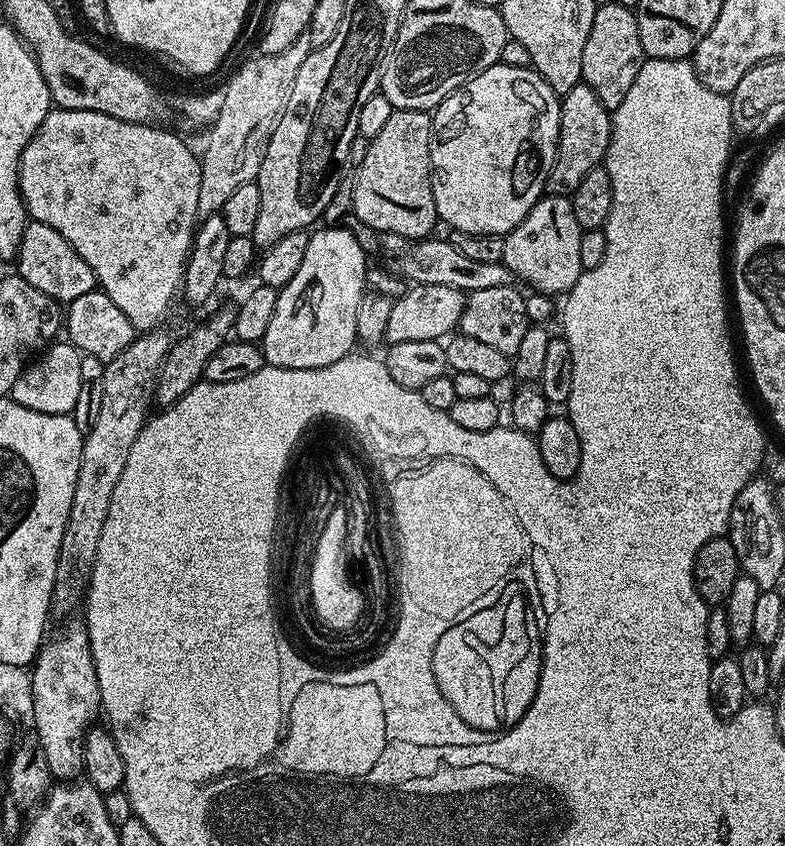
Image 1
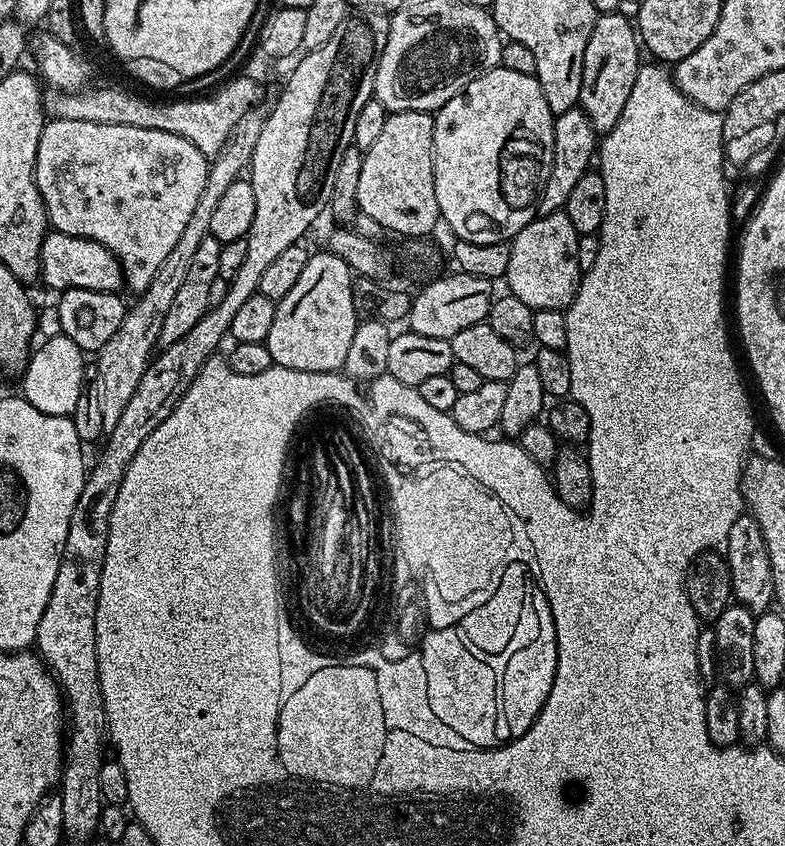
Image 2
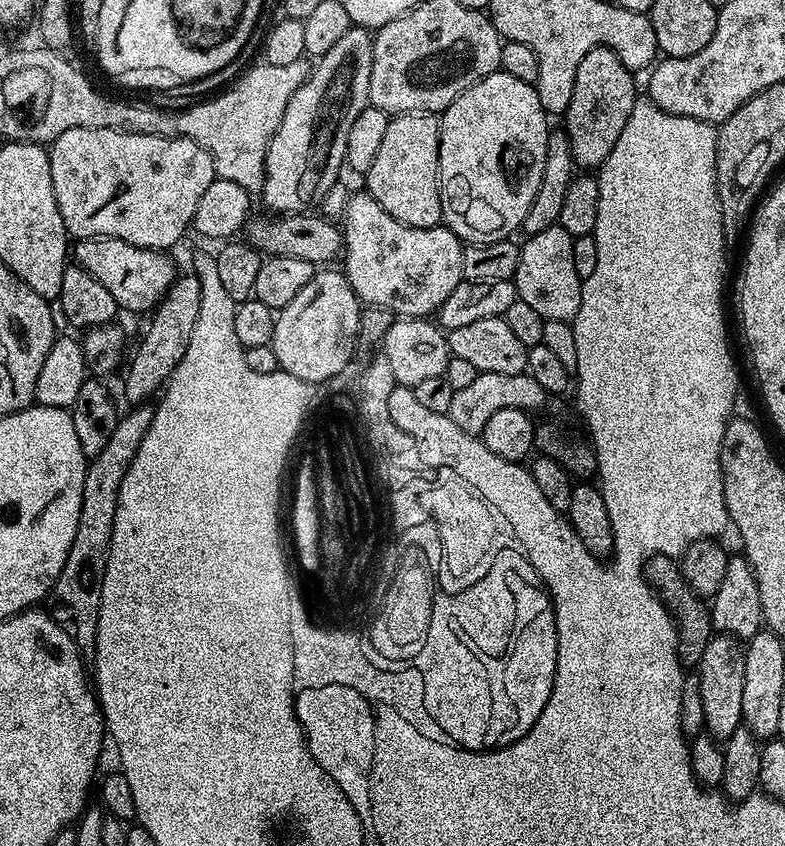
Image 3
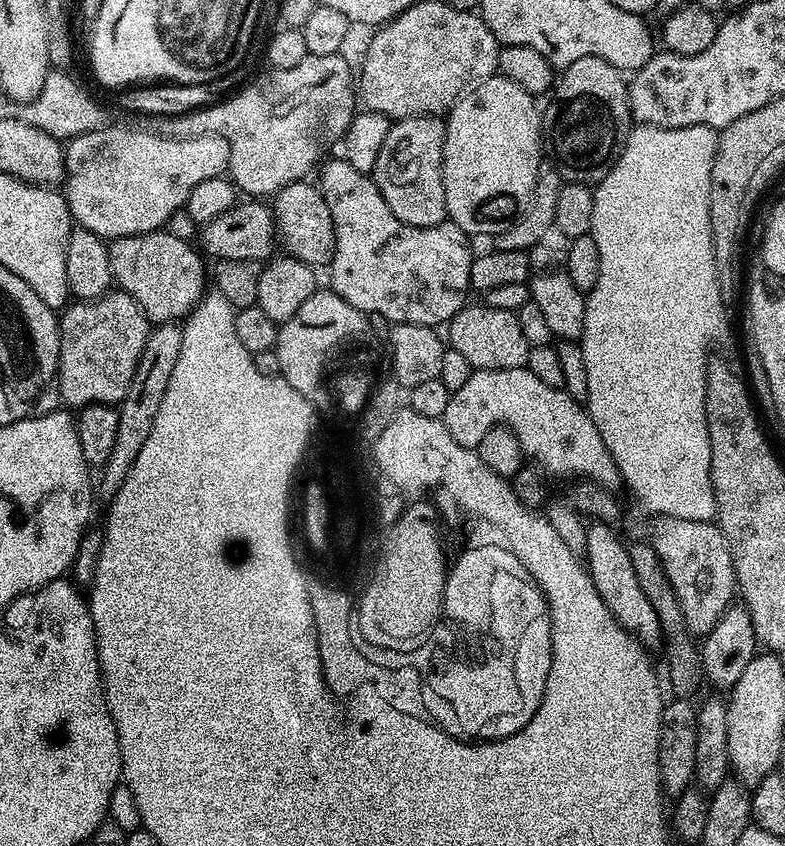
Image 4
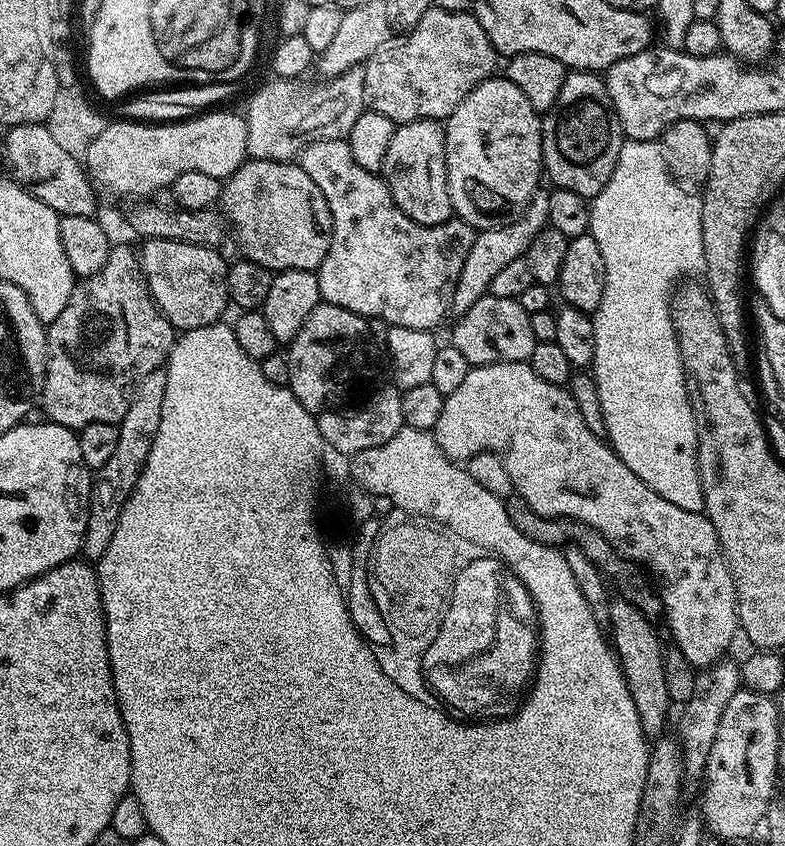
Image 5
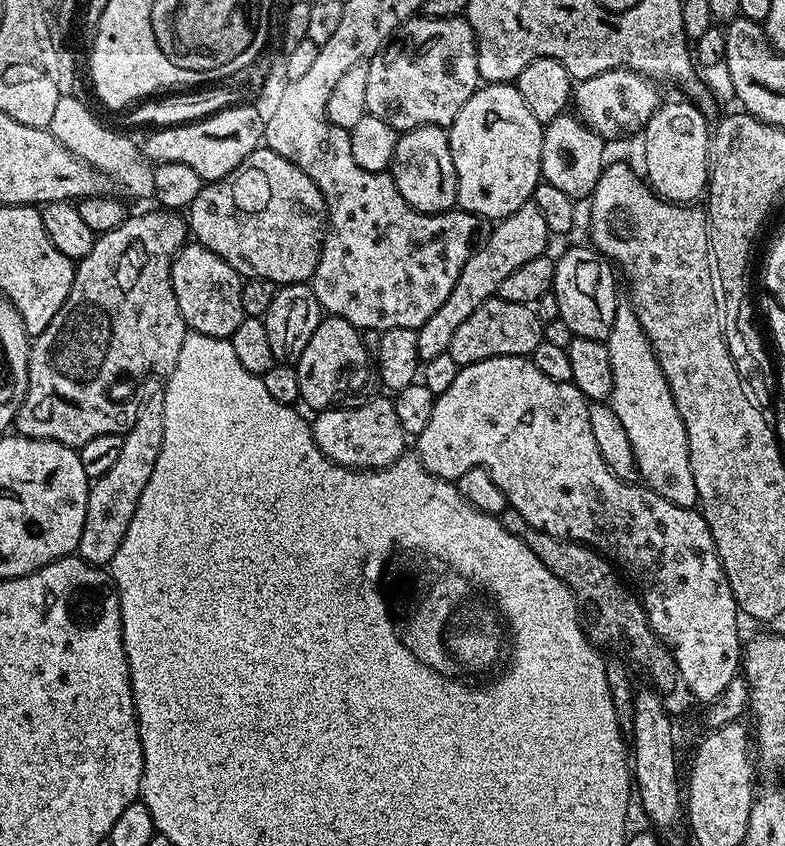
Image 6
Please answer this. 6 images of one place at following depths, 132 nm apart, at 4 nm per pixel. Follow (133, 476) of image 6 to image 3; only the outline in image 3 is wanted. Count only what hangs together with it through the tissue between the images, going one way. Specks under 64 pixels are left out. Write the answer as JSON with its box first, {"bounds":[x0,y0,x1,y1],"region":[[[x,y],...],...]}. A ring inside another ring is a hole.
{"bounds":[124,274,202,406],"region":[[[195,274],[177,275],[170,290],[160,299],[154,309],[152,321],[132,356],[128,373],[124,376],[124,396],[129,405],[140,406],[147,396],[155,397],[167,385],[172,371],[182,362],[182,354],[186,354],[186,346],[190,346],[190,338],[194,335],[194,322],[198,322],[198,306],[202,299],[202,286]]]}

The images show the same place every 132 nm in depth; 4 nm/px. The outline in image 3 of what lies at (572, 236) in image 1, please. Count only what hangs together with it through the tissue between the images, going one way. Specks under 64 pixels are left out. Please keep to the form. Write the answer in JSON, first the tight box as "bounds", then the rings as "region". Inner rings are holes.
{"bounds":[514,222,582,322],"region":[[[557,222],[554,226],[527,237],[520,244],[518,270],[514,277],[516,295],[522,302],[526,302],[526,306],[538,310],[544,321],[571,322],[578,314],[578,306],[582,302],[582,281],[578,270],[574,270],[573,239],[574,237]]]}

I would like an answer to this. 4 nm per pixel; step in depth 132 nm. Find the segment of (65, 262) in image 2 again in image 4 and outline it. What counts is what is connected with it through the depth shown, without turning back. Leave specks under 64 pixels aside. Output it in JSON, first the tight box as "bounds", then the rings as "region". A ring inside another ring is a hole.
{"bounds":[108,230,206,325],"region":[[[167,230],[113,240],[108,244],[112,283],[134,298],[144,317],[153,325],[183,321],[206,291],[206,260],[192,246]]]}

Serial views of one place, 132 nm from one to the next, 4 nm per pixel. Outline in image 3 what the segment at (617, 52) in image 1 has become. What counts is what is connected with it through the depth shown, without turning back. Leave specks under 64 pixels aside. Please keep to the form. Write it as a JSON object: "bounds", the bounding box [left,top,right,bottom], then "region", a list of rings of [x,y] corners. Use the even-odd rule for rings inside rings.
{"bounds":[562,48,638,170],"region":[[[595,48],[578,62],[574,78],[574,94],[570,94],[568,109],[562,117],[562,130],[568,136],[572,159],[581,169],[596,170],[604,159],[614,150],[622,126],[630,118],[634,106],[638,103],[636,84],[632,81],[633,69],[628,68],[618,58],[618,54],[609,48]]]}

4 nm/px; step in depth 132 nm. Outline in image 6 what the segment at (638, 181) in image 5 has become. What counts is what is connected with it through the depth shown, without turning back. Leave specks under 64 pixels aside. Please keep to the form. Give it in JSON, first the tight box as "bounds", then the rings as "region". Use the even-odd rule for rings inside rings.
{"bounds":[606,306,698,508],"region":[[[631,306],[617,307],[614,330],[610,330],[606,343],[610,354],[610,368],[614,374],[610,405],[614,413],[621,418],[628,438],[630,438],[639,479],[647,487],[653,488],[662,498],[674,502],[674,506],[696,508],[698,501],[694,486],[694,474],[690,474],[690,450],[686,438],[686,426],[678,414],[678,406],[674,406],[674,398],[670,386],[666,382],[666,374],[662,374],[662,366],[658,366],[658,358]]]}

